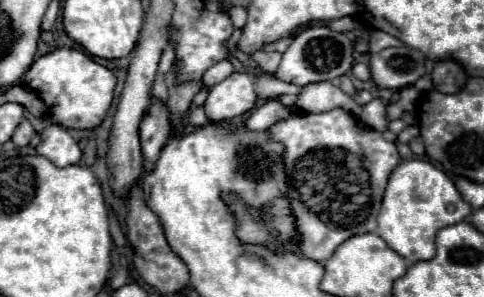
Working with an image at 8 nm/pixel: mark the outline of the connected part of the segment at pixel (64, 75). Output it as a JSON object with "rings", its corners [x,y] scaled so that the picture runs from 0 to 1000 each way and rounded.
{"rings":[[[120,162],[58,229],[50,249],[50,290],[62,290],[62,303],[91,337],[120,418],[140,431],[194,431],[215,404],[227,364],[240,256],[165,168]]]}

